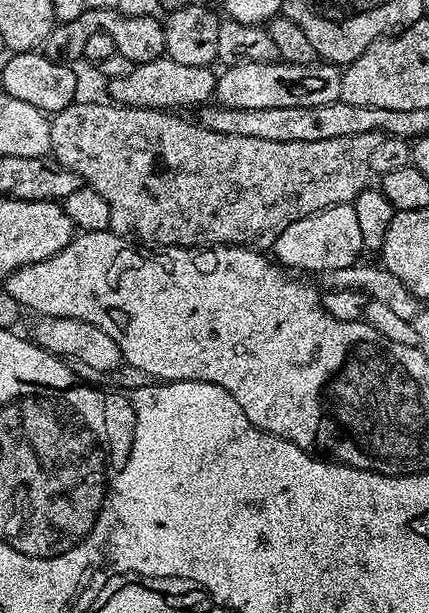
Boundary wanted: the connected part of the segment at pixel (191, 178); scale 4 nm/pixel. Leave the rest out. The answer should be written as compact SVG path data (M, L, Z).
M77 100L67 105L61 113L55 114L49 120L50 153L62 167L78 175L83 184L98 191L102 199L106 199L106 207L110 215L108 229L125 239L135 239L140 243L147 243L152 247L162 245L179 245L181 247L211 247L214 245L246 245L249 249L268 251L275 246L278 235L290 227L298 219L332 205L346 205L351 203L357 195L369 184L368 177L373 176L370 158L378 143L385 134L377 131L366 135L342 135L338 139L318 139L318 143L274 143L271 139L250 139L246 135L222 135L218 131L210 131L202 127L195 120L187 121L179 112L163 109L135 109L129 105L107 103L99 105L96 101Z

